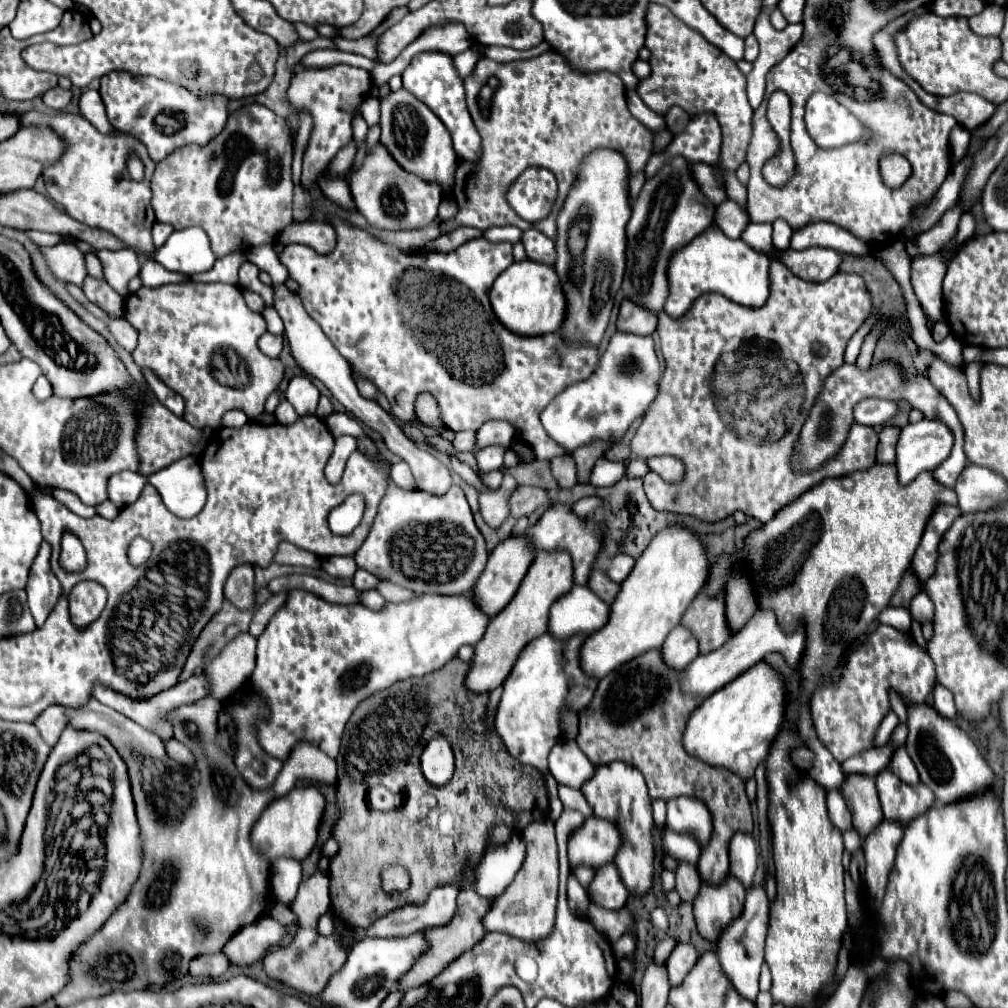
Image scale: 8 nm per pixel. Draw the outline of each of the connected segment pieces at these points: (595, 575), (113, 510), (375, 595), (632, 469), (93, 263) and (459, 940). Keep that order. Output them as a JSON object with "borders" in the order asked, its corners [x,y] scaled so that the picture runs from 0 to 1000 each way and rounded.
{"borders":[[[[593,564],[587,566],[587,572],[585,572],[585,576],[583,576],[583,582],[585,582],[597,596],[601,596],[603,600],[611,594],[611,590],[613,590],[613,586],[615,586],[615,580],[609,578],[609,576],[605,576],[605,574],[603,574],[597,566],[593,566]]],[[[105,495],[103,499],[99,499],[99,501],[95,503],[95,509],[97,509],[97,511],[103,511],[105,515],[113,515],[113,513],[119,509],[119,503],[111,501],[111,497]]],[[[369,584],[369,588],[359,588],[357,590],[357,598],[361,598],[363,602],[367,602],[371,606],[377,606],[383,600],[383,594],[375,586]]],[[[629,455],[625,459],[625,463],[623,463],[625,473],[639,473],[643,467],[645,467],[645,463],[643,463],[643,459],[639,455]]],[[[85,251],[84,252],[84,263],[87,272],[96,276],[96,277],[102,277],[102,266],[99,258],[95,253],[92,251]]],[[[460,882],[460,884],[456,886],[456,890],[454,890],[452,910],[446,914],[446,918],[429,920],[429,922],[423,922],[423,924],[421,924],[421,926],[425,926],[425,934],[429,934],[429,941],[425,941],[425,945],[421,945],[421,949],[417,949],[417,953],[407,961],[407,965],[397,971],[395,981],[405,983],[405,981],[409,981],[409,979],[417,979],[417,977],[427,975],[427,973],[429,973],[433,967],[437,967],[450,951],[454,951],[460,943],[468,941],[474,934],[478,934],[478,930],[482,928],[480,918],[478,918],[478,912],[480,912],[480,908],[486,904],[488,896],[490,896],[490,890],[478,890],[478,888],[474,888],[470,882]]]]}

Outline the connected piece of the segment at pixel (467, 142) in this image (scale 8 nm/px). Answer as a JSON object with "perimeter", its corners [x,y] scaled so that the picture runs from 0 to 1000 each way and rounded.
{"perimeter":[[[421,51],[413,55],[407,64],[399,72],[401,86],[411,92],[419,102],[423,102],[444,126],[448,138],[450,138],[450,150],[456,158],[474,162],[478,154],[478,138],[466,118],[466,112],[462,108],[462,96],[460,96],[460,78],[452,72],[448,55],[437,53],[437,51]]]}

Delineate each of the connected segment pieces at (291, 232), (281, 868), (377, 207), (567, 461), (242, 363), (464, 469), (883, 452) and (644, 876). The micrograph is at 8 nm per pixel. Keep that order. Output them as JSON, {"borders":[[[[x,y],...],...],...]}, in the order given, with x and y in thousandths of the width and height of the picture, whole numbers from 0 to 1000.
{"borders":[[[[306,217],[302,221],[288,221],[284,227],[280,227],[274,233],[274,239],[282,245],[290,243],[290,241],[298,241],[298,243],[310,245],[315,251],[325,251],[333,245],[331,233],[333,233],[333,229],[329,227],[329,223]]],[[[274,852],[270,856],[270,870],[268,870],[268,880],[272,890],[288,900],[288,896],[294,890],[296,878],[300,874],[300,860],[298,854],[292,852]]],[[[375,142],[367,152],[363,152],[359,166],[347,172],[347,191],[353,207],[365,217],[367,223],[377,227],[415,227],[429,221],[435,213],[435,203],[438,199],[438,186],[429,180],[421,180],[411,172],[401,170],[393,158]]],[[[565,449],[548,455],[548,469],[550,469],[550,473],[552,473],[552,477],[554,477],[554,481],[558,485],[565,485],[565,483],[569,483],[573,479],[571,459],[569,459]]],[[[210,280],[141,285],[129,293],[129,303],[125,297],[123,316],[139,330],[137,342],[131,348],[135,362],[151,366],[169,386],[183,394],[185,404],[181,416],[190,424],[200,426],[208,422],[208,426],[216,426],[220,424],[220,412],[230,406],[238,406],[246,416],[254,416],[254,412],[262,408],[264,396],[276,386],[282,374],[282,362],[256,346],[256,336],[264,330],[264,318],[244,303],[236,283]]],[[[446,453],[449,466],[455,470],[464,480],[470,482],[472,485],[480,488],[484,487],[483,483],[476,477],[476,474],[472,471],[464,461],[454,457],[452,453]]],[[[879,422],[873,428],[873,438],[871,438],[871,459],[887,459],[889,455],[889,439],[893,434],[893,424]]],[[[609,755],[607,759],[593,759],[591,771],[581,775],[575,785],[589,803],[591,811],[611,816],[617,824],[619,834],[609,856],[623,884],[627,888],[645,886],[649,878],[649,813],[643,783],[639,771],[635,771],[635,765],[617,755]]]]}

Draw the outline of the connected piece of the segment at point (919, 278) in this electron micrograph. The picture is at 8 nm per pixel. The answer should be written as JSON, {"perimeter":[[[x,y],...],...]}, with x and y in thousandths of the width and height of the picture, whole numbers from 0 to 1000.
{"perimeter":[[[921,253],[905,259],[905,285],[907,291],[925,318],[937,318],[935,305],[935,277],[940,259],[937,253]]]}

